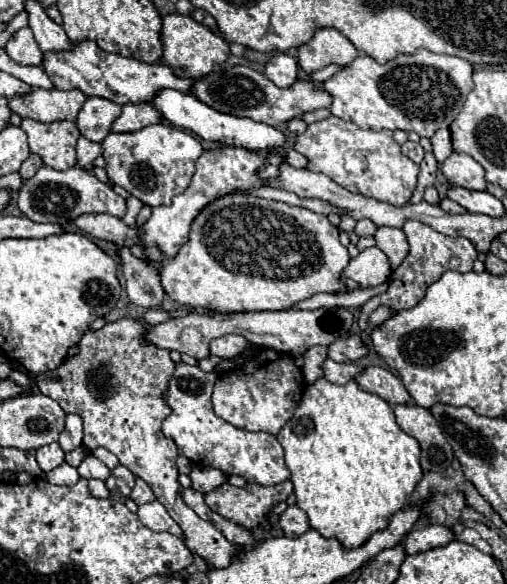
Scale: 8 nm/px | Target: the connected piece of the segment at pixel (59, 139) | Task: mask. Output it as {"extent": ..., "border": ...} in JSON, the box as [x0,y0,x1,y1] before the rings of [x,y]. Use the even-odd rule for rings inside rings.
{"extent":[21,118,79,170],"border":[[[25,118],[21,122],[21,128],[29,136],[31,152],[39,154],[45,166],[51,166],[55,170],[67,170],[77,164],[75,144],[79,138],[79,130],[73,122],[61,120],[61,122],[43,124]]]}

